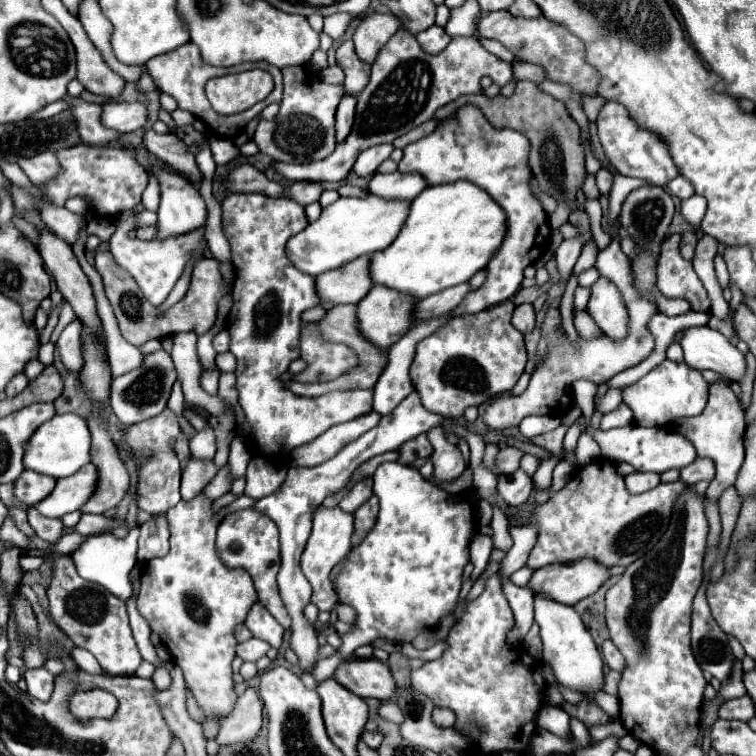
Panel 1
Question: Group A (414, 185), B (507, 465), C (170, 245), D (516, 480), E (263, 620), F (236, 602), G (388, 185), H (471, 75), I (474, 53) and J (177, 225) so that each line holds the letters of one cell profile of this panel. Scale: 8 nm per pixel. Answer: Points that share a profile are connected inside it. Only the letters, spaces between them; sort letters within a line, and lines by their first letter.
A G
B
C
D
E
F
H I
J

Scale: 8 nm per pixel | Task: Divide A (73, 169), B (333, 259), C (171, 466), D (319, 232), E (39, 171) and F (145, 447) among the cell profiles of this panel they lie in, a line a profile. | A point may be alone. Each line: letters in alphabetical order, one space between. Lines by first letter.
A
B D
C F
E

